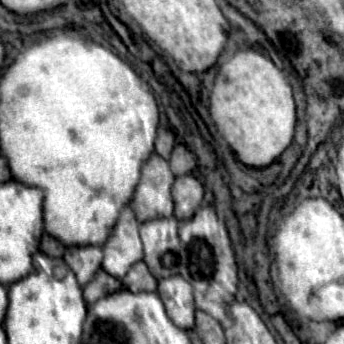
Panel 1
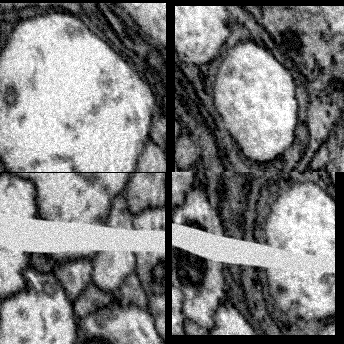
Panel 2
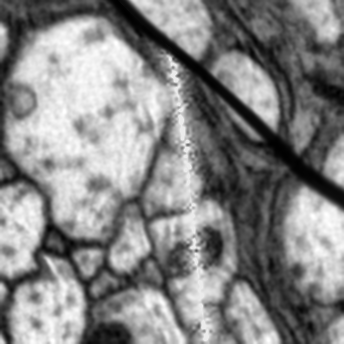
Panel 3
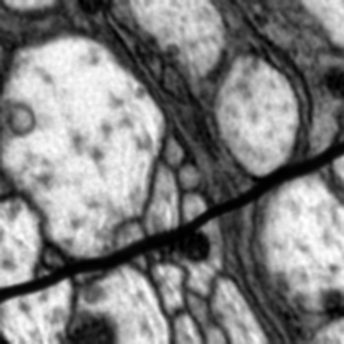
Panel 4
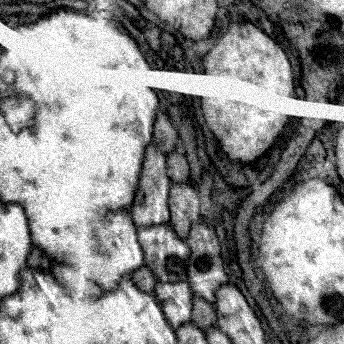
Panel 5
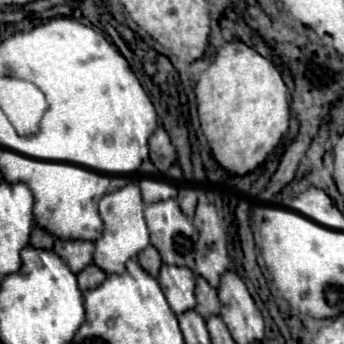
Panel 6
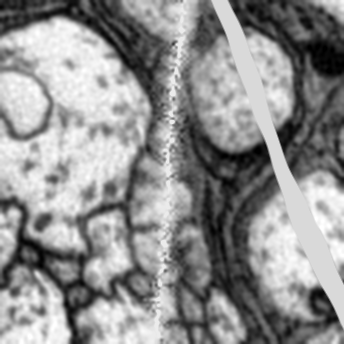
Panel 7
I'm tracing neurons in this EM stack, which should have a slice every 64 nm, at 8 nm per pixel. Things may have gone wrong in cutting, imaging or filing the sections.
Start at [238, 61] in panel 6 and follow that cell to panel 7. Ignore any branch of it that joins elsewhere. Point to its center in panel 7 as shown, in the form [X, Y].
[237, 92]

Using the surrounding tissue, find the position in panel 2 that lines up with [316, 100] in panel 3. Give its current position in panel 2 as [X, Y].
[331, 92]

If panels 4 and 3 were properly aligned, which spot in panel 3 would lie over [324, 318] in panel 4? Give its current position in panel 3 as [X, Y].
[335, 311]

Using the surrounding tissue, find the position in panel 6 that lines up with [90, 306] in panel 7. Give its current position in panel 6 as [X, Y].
[101, 288]

